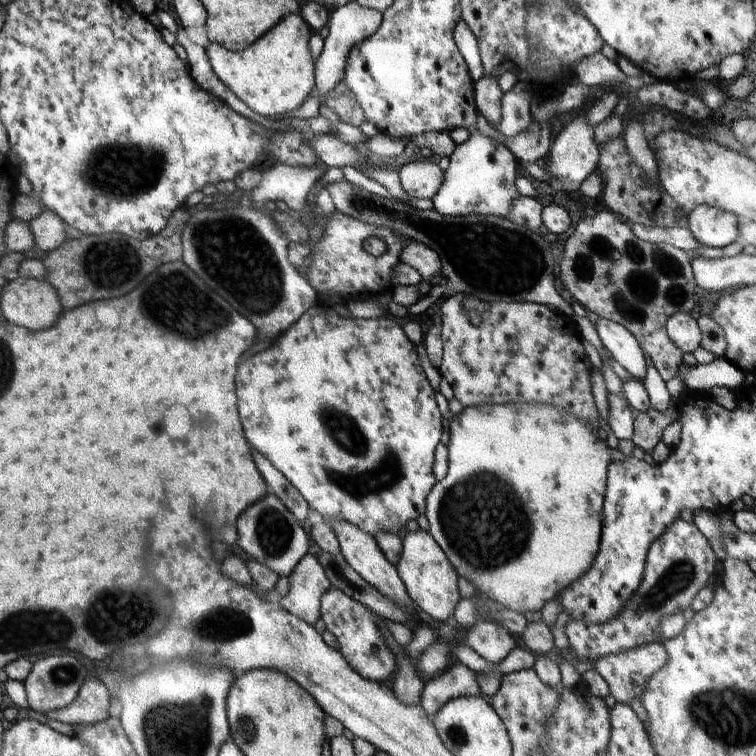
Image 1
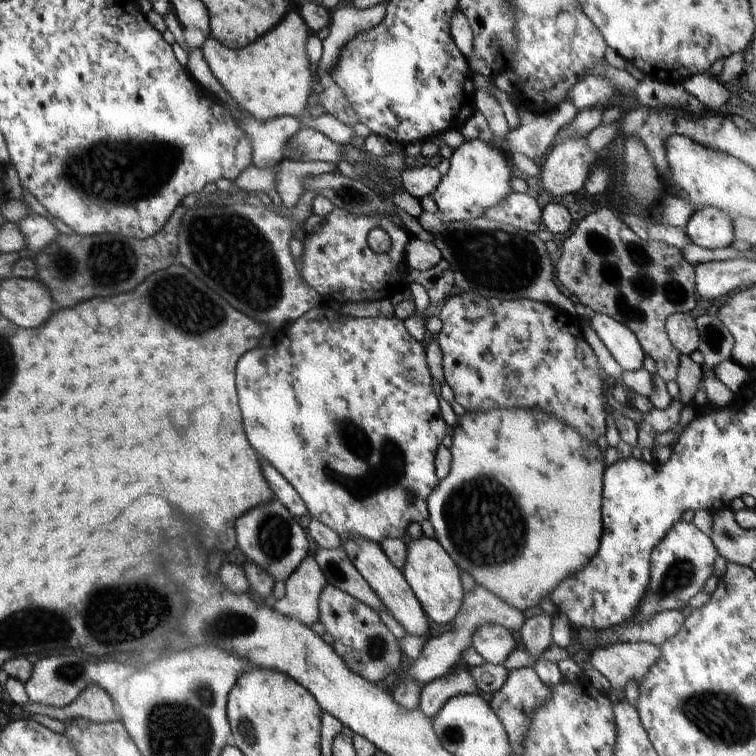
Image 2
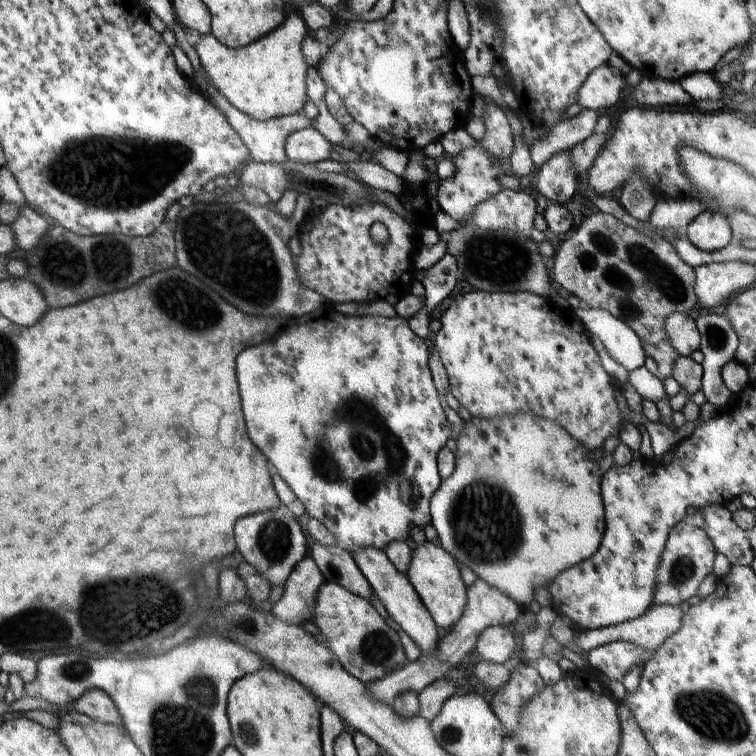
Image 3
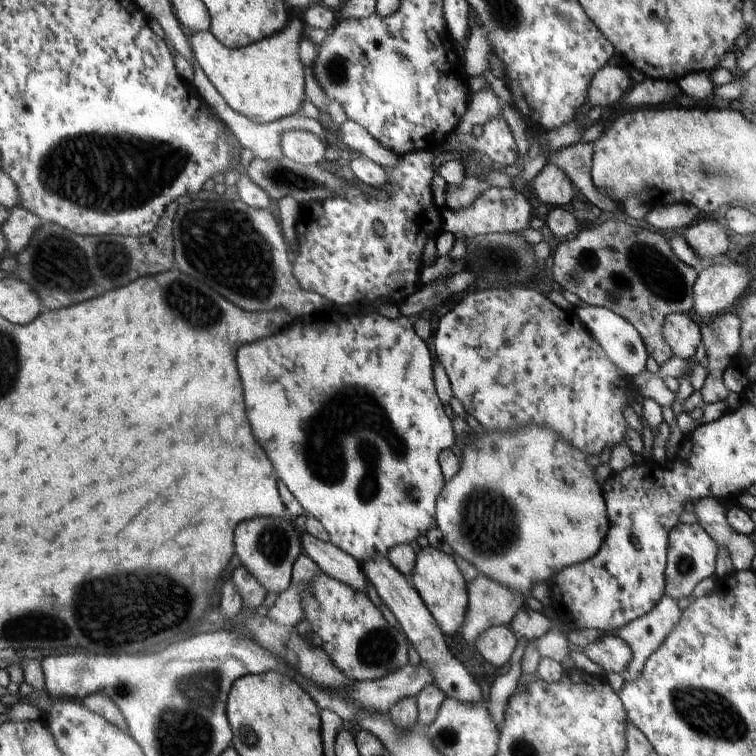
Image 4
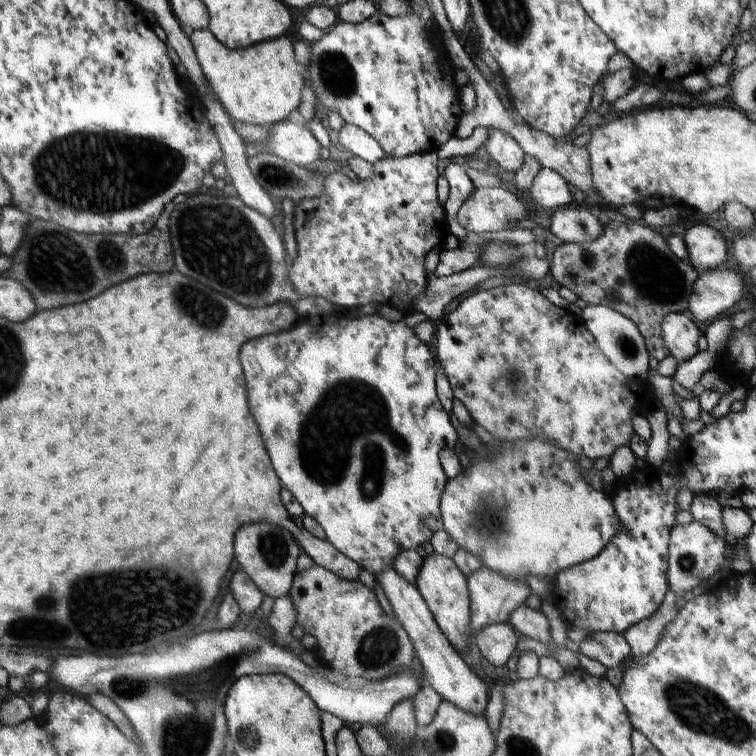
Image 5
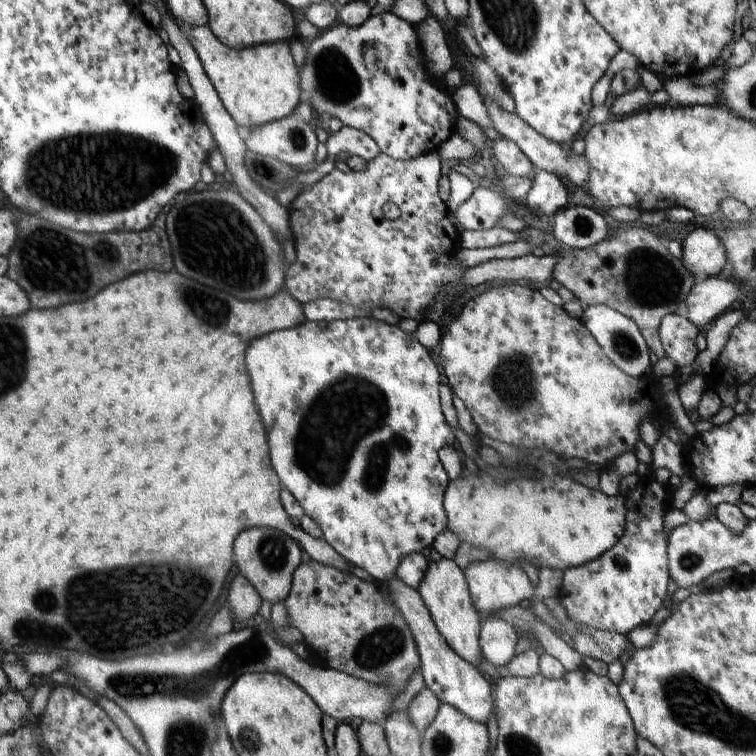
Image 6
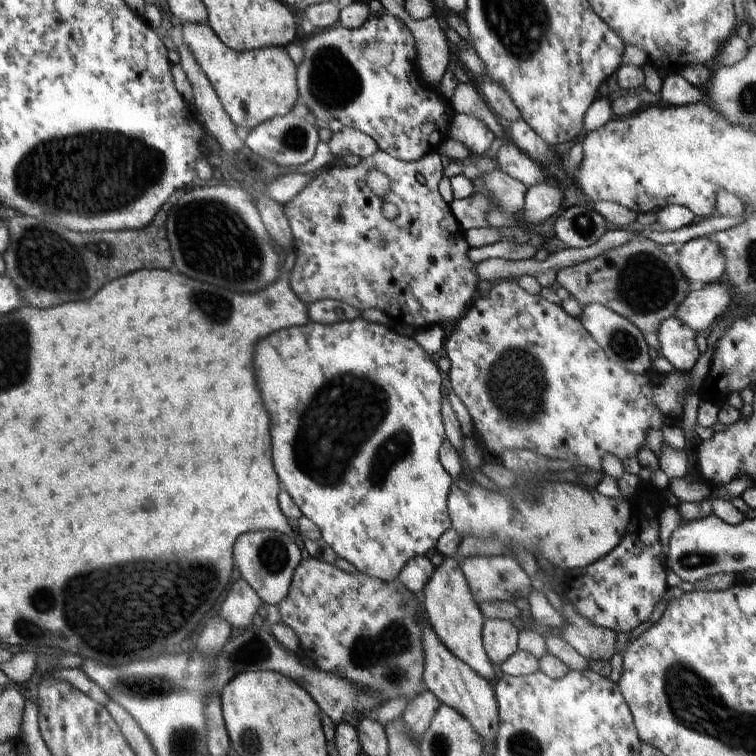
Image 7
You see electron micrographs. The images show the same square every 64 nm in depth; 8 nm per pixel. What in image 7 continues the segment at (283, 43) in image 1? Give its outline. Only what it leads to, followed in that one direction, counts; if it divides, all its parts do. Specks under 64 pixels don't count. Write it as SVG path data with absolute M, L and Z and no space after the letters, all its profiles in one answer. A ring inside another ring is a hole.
M183 23L179 32L194 60L222 102L226 114L238 128L251 129L272 118L283 117L298 102L296 67L285 47L236 52L214 34L208 23Z

